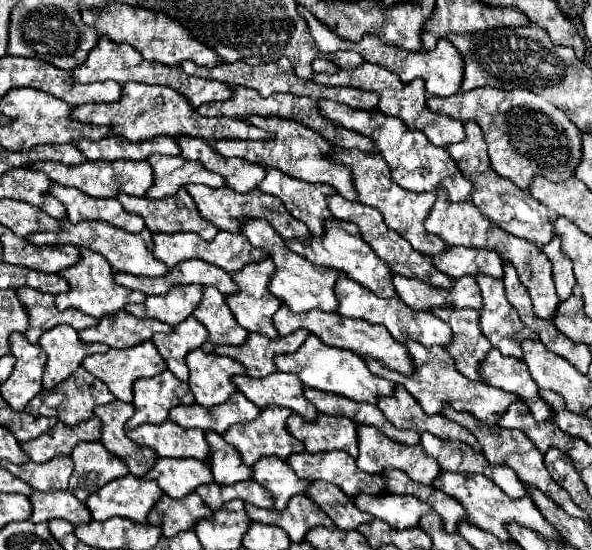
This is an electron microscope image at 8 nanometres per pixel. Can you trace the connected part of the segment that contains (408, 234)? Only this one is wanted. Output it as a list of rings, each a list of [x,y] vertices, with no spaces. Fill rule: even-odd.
[[[338,149],[330,155],[330,159],[344,163],[352,169],[352,179],[354,179],[354,187],[358,191],[360,203],[378,209],[382,213],[386,225],[390,229],[398,231],[400,235],[404,233],[404,237],[416,251],[420,251],[424,255],[432,255],[432,257],[446,251],[446,243],[438,235],[432,235],[424,229],[424,221],[436,201],[436,193],[414,193],[414,191],[402,189],[398,183],[392,181],[388,165],[380,153],[362,153],[358,149]]]

